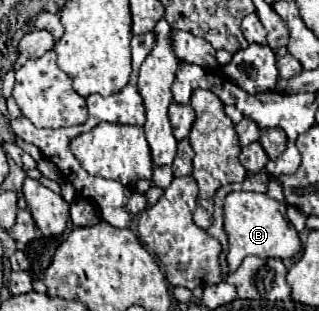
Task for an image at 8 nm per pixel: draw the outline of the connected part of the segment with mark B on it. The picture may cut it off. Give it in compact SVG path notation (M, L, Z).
M230 192L224 200L224 230L228 234L228 270L234 272L246 256L292 258L300 250L300 238L286 216L286 204L260 192Z

